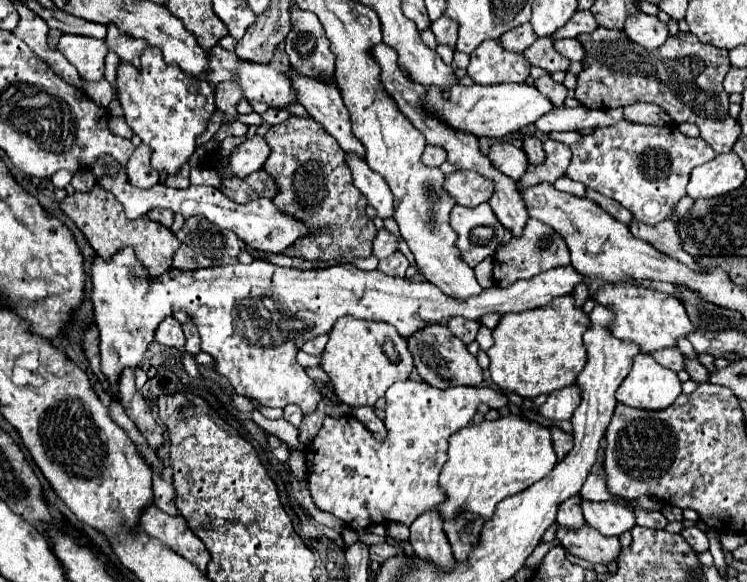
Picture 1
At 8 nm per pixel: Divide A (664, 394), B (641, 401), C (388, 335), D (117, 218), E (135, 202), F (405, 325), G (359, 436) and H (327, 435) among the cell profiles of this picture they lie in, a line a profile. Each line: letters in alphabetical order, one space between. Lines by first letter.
A B
C
D
E
F
G H

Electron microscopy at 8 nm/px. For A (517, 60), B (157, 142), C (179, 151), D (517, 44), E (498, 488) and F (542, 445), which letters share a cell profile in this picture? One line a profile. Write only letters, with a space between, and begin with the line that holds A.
A
B C
D
E F

